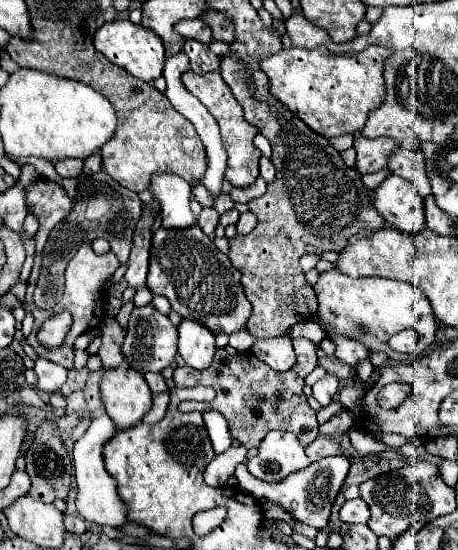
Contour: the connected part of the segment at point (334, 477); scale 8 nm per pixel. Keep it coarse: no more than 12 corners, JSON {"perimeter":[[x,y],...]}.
{"perimeter":[[325,457],[279,483],[257,481],[245,463],[239,487],[327,527],[349,457]]}

